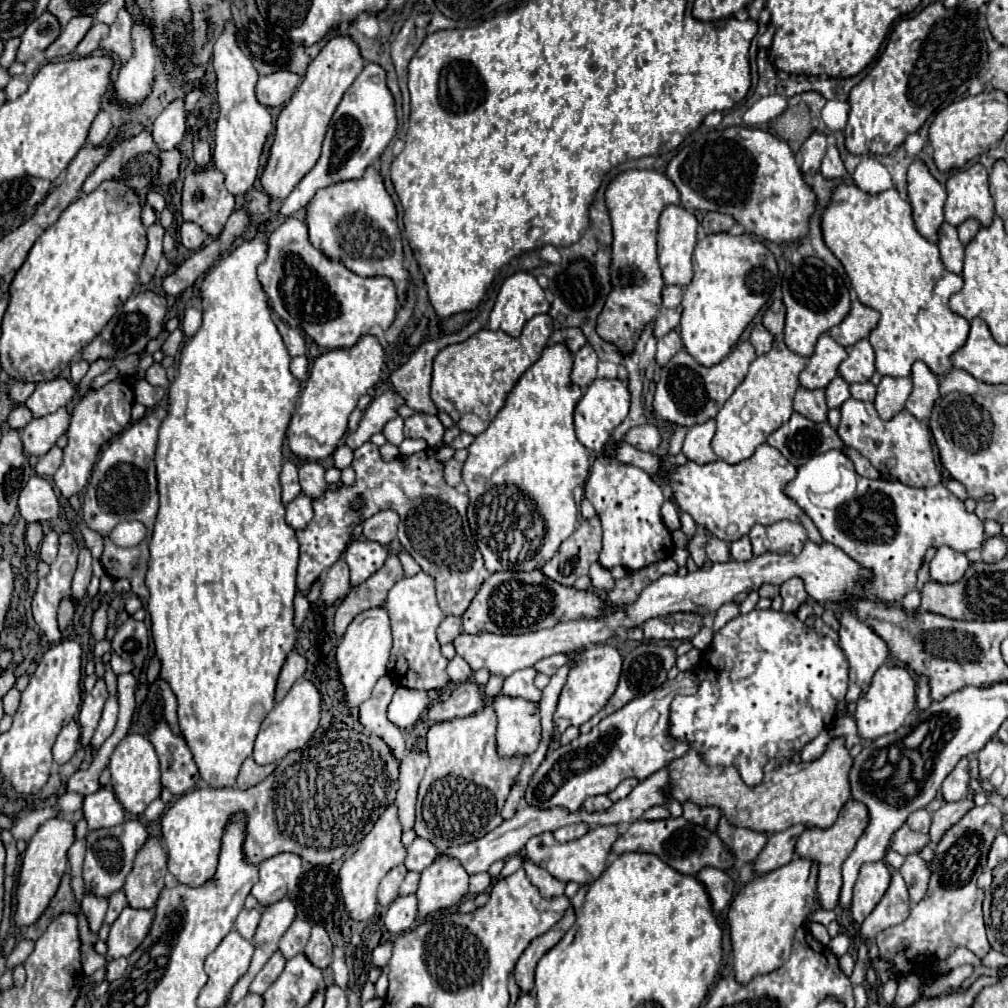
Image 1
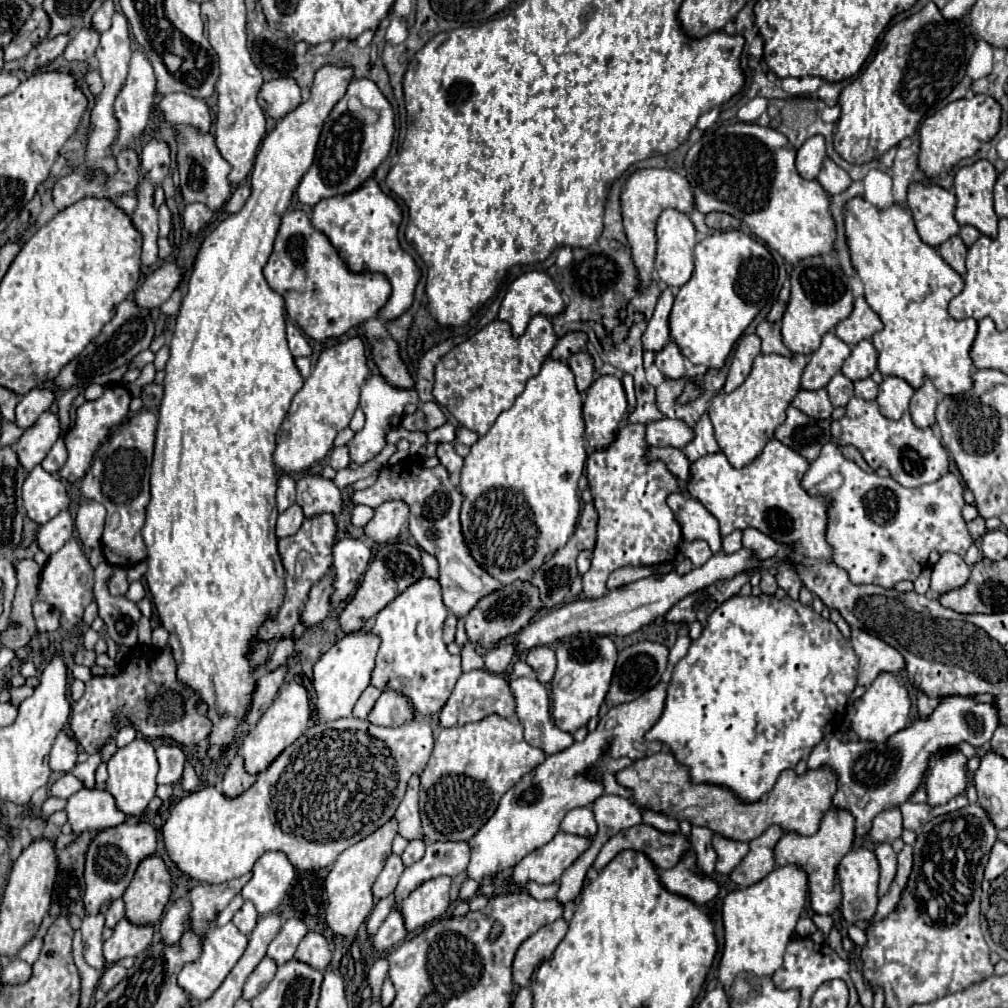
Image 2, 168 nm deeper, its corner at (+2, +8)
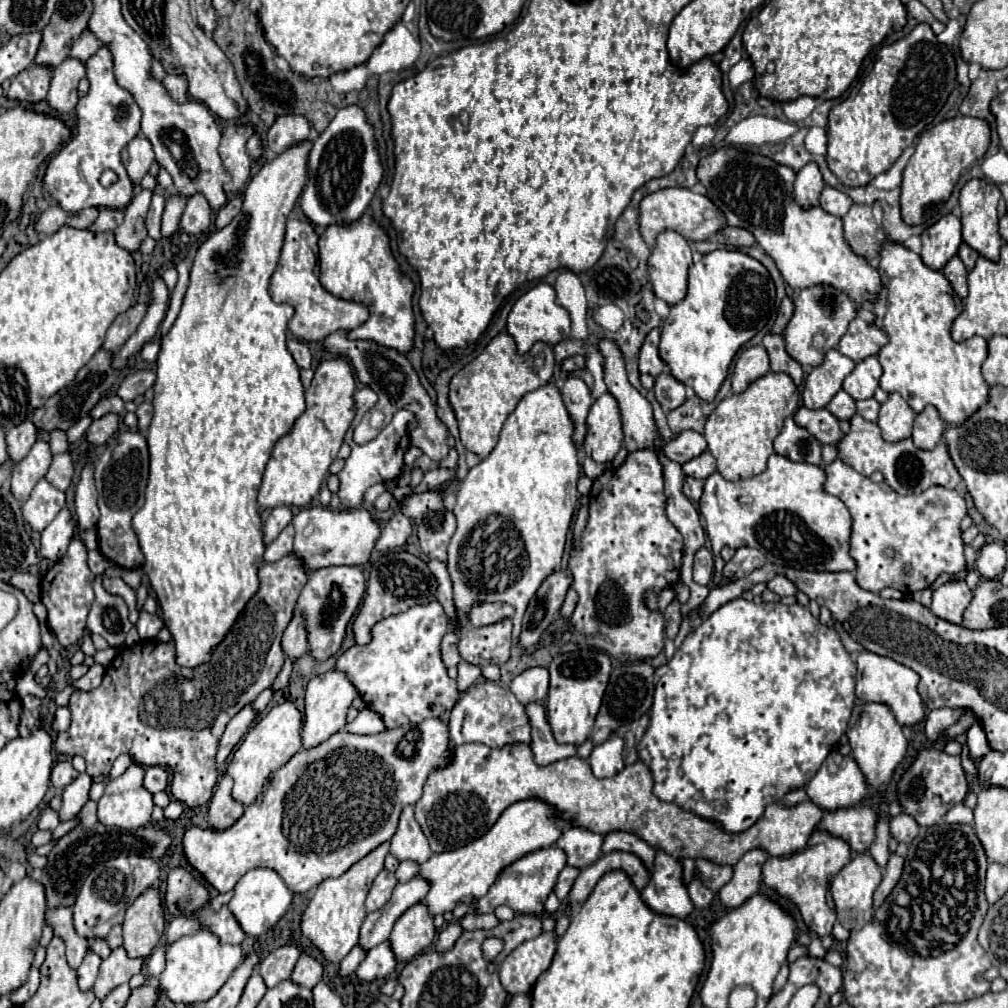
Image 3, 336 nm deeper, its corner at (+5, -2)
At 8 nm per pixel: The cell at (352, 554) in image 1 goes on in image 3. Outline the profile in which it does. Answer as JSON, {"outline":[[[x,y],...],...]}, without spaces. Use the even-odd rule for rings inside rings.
{"outline":[[[331,566],[309,574],[309,580],[299,594],[295,610],[305,620],[309,652],[317,662],[325,662],[339,652],[343,638],[347,634],[347,624],[357,612],[363,594],[365,594],[365,576],[363,570],[357,566]]]}

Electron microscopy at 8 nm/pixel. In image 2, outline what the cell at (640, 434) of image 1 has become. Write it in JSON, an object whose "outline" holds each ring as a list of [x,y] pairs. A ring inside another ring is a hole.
{"outline":[[[662,418],[658,422],[646,424],[646,442],[650,446],[682,448],[692,440],[692,436],[692,428],[688,428],[682,420]]]}

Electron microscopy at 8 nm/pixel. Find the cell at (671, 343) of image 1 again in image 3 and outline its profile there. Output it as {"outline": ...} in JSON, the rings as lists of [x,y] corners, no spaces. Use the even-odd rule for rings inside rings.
{"outline":[[[663,372],[655,378],[655,388],[653,388],[657,402],[663,406],[665,412],[679,408],[685,402],[685,386],[677,382],[671,374]]]}

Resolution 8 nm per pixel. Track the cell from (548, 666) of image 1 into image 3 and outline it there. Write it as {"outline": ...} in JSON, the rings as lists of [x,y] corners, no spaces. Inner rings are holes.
{"outline":[[[529,668],[513,678],[509,690],[517,696],[521,704],[541,702],[547,696],[549,688],[549,670],[547,668]]]}

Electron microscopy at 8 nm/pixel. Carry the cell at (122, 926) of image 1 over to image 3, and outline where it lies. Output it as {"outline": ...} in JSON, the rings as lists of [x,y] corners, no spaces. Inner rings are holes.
{"outline":[[[117,948],[111,952],[109,958],[105,958],[101,962],[101,970],[99,970],[99,978],[95,982],[95,996],[99,1000],[103,1000],[107,996],[107,992],[115,990],[119,984],[125,984],[131,980],[131,976],[139,974],[143,966],[141,958],[129,958],[125,948]]]}

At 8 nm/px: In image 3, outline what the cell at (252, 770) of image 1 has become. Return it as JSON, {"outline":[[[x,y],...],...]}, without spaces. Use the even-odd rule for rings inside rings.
{"outline":[[[225,774],[217,784],[217,790],[213,792],[213,798],[209,804],[209,828],[213,830],[225,830],[233,826],[245,810],[241,802],[233,800],[231,786],[233,786],[233,780]]]}

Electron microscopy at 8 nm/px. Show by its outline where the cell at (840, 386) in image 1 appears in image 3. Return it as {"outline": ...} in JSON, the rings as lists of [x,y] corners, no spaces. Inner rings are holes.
{"outline":[[[839,390],[835,394],[835,398],[827,404],[827,410],[839,418],[839,420],[851,420],[851,416],[855,416],[855,400],[845,392],[845,390]]]}

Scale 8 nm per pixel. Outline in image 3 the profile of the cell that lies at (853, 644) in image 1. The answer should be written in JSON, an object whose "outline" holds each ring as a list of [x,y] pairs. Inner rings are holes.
{"outline":[[[873,652],[859,654],[857,670],[859,670],[859,676],[857,676],[857,698],[859,700],[887,704],[901,726],[915,726],[915,724],[925,720],[923,700],[917,692],[919,674],[915,670],[911,670],[911,668],[891,660],[891,658],[873,654]]]}

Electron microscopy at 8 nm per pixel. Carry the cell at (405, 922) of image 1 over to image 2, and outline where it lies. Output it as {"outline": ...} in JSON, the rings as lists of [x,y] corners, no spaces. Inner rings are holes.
{"outline":[[[394,908],[388,918],[382,922],[380,930],[374,936],[374,948],[378,952],[386,952],[390,948],[394,948],[396,944],[400,944],[402,940],[406,940],[408,930],[402,922],[402,908]]]}

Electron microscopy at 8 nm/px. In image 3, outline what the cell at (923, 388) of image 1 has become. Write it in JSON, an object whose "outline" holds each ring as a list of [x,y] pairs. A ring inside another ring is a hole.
{"outline":[[[927,406],[921,414],[915,416],[913,442],[917,448],[923,450],[935,448],[943,440],[943,432],[945,432],[945,422],[941,420],[935,406]]]}

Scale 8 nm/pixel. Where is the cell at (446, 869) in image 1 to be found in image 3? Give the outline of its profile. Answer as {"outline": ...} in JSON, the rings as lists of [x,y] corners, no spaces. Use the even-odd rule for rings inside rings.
{"outline":[[[423,904],[411,906],[399,916],[389,936],[391,950],[395,952],[397,962],[413,960],[419,952],[427,950],[435,940],[433,918],[427,914]]]}

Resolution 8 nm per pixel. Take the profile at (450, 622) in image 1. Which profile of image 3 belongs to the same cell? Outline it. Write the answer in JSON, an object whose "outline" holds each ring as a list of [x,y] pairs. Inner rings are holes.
{"outline":[[[447,632],[441,640],[441,656],[443,656],[443,664],[447,668],[457,666],[461,662],[461,656],[457,652],[457,642],[459,642],[459,636],[453,632]]]}

